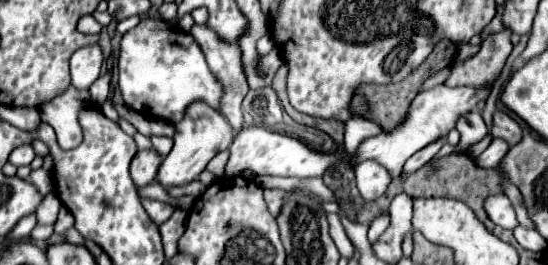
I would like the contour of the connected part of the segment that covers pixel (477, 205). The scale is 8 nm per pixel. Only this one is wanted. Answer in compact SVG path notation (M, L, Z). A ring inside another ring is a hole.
M456 153L456 155L448 155L442 159L432 161L430 165L426 165L424 169L418 169L416 173L412 173L408 177L408 181L404 181L404 193L410 197L449 197L468 203L468 207L476 213L476 217L486 225L486 229L490 229L494 235L498 235L500 239L504 239L506 243L510 243L512 247L518 245L518 241L514 239L512 231L506 231L498 225L494 225L486 211L484 211L484 201L490 195L502 195L504 187L502 187L502 173L500 169L484 169L476 165L460 165L458 161L464 163L464 155L468 153ZM432 167L436 167L436 171L430 171Z

